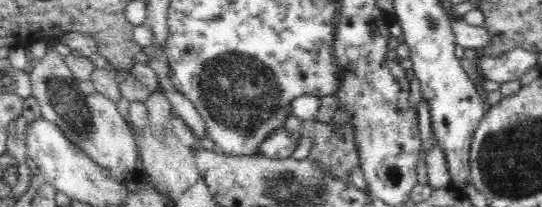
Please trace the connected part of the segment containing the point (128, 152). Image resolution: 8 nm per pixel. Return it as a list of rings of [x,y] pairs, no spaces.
[[[48,43],[47,54],[36,61],[29,74],[32,96],[40,106],[41,117],[53,122],[93,162],[108,169],[116,181],[127,181],[139,158],[138,144],[134,130],[118,113],[116,103],[99,94],[90,81],[76,78],[52,43]]]

